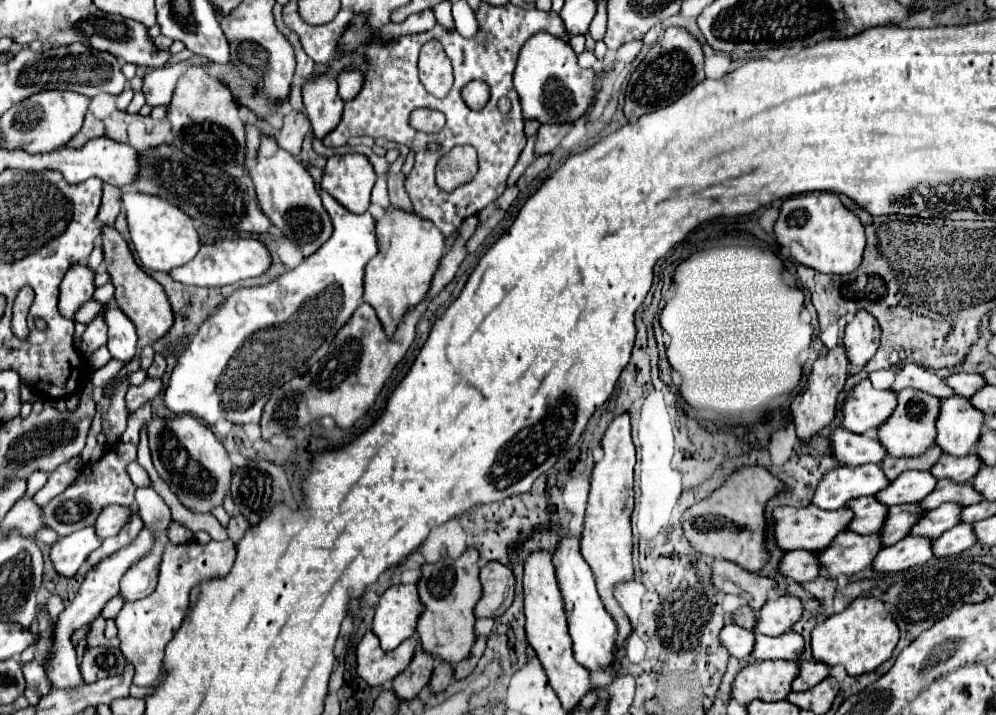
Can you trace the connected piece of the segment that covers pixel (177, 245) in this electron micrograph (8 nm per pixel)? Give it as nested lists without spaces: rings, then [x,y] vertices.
[[[124,192],[122,194],[124,210],[126,210],[126,220],[128,220],[128,230],[130,238],[134,244],[134,250],[142,262],[142,266],[150,270],[162,270],[168,272],[174,266],[182,266],[190,262],[198,248],[200,248],[200,238],[198,232],[182,210],[174,208],[166,200],[150,194],[140,194],[140,192]]]

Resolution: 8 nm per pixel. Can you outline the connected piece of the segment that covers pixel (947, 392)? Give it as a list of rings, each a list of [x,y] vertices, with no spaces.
[[[906,364],[900,374],[896,376],[894,384],[892,384],[892,390],[900,392],[902,388],[918,388],[918,390],[924,390],[932,396],[938,396],[938,398],[948,398],[948,396],[954,396],[956,392],[952,392],[952,388],[944,382],[944,378],[936,376],[932,370],[924,368],[924,366],[918,366],[918,364]]]

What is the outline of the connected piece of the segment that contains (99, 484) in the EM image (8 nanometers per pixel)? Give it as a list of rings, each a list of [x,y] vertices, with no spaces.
[[[118,442],[116,446],[112,446],[110,450],[106,450],[106,454],[94,462],[94,464],[86,464],[78,476],[78,480],[72,484],[72,488],[68,488],[66,492],[62,492],[60,496],[52,498],[46,506],[44,506],[44,522],[54,528],[60,536],[68,536],[80,528],[86,526],[94,526],[100,508],[106,508],[110,504],[122,504],[122,506],[132,506],[134,504],[134,492],[136,486],[132,484],[126,466],[130,462],[136,460],[136,444],[124,444]]]

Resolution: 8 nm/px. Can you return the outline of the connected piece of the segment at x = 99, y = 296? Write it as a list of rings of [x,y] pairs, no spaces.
[[[104,284],[104,286],[100,286],[100,288],[96,288],[96,292],[94,292],[94,300],[96,302],[100,302],[100,304],[108,304],[110,300],[112,300],[112,284]]]

